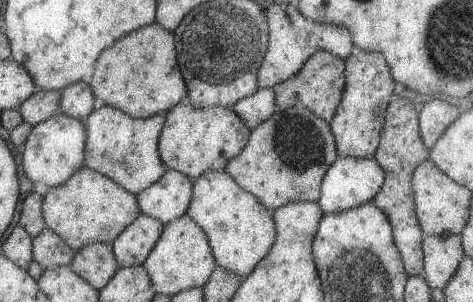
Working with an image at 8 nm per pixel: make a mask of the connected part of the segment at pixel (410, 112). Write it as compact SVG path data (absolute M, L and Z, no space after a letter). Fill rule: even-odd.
M393 97L385 111L385 118L379 137L379 144L373 159L383 169L385 180L372 202L382 210L392 228L393 242L399 251L404 271L408 276L420 276L423 273L423 253L421 241L424 234L417 222L413 206L411 177L414 168L429 159L429 150L422 143L417 122L417 113L408 99Z

